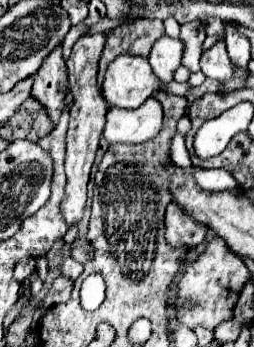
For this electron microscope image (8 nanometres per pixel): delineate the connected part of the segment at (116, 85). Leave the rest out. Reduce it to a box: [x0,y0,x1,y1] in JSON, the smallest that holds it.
[104,56,190,108]

